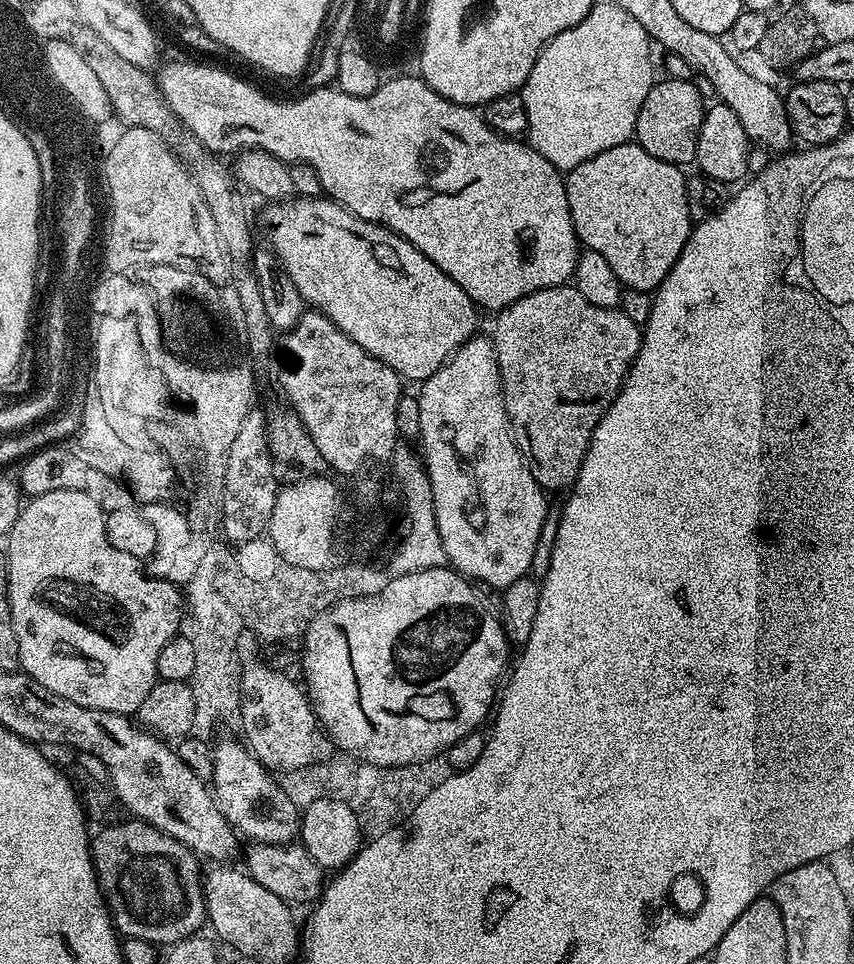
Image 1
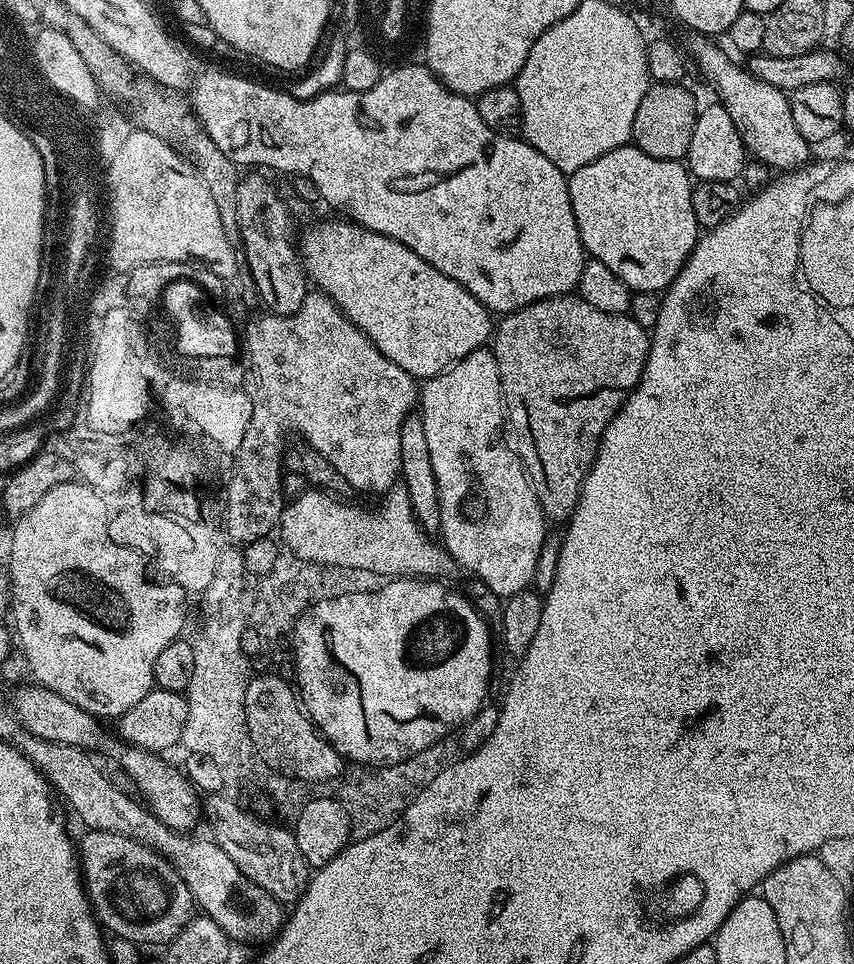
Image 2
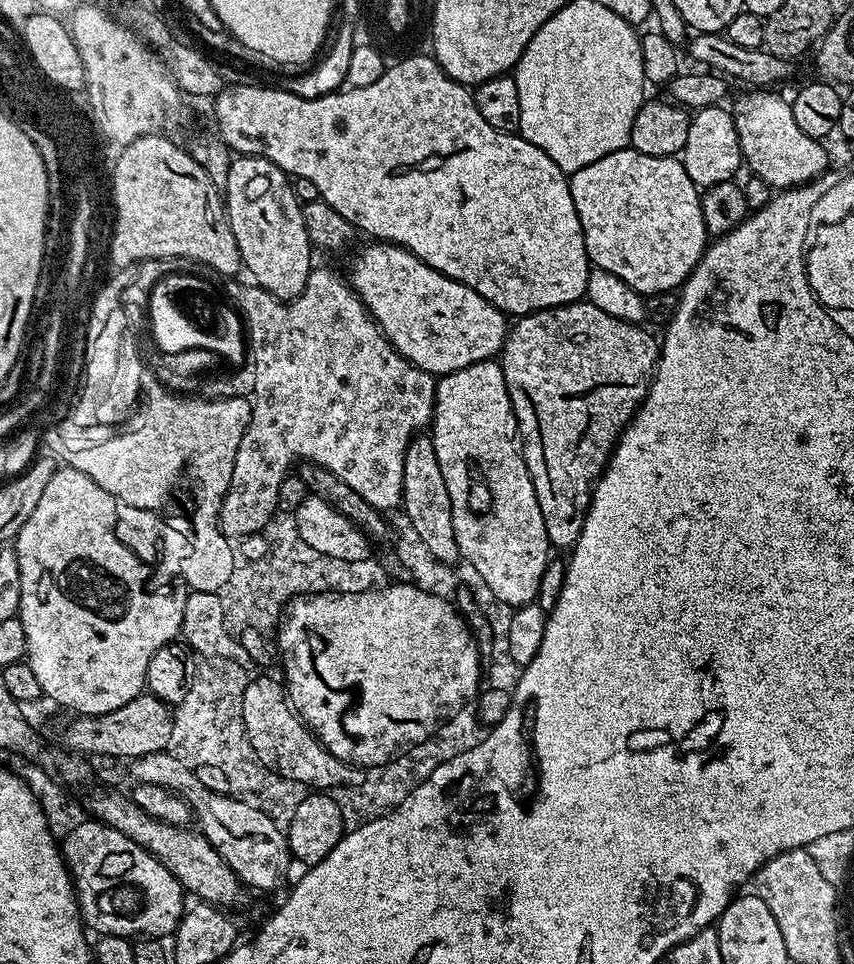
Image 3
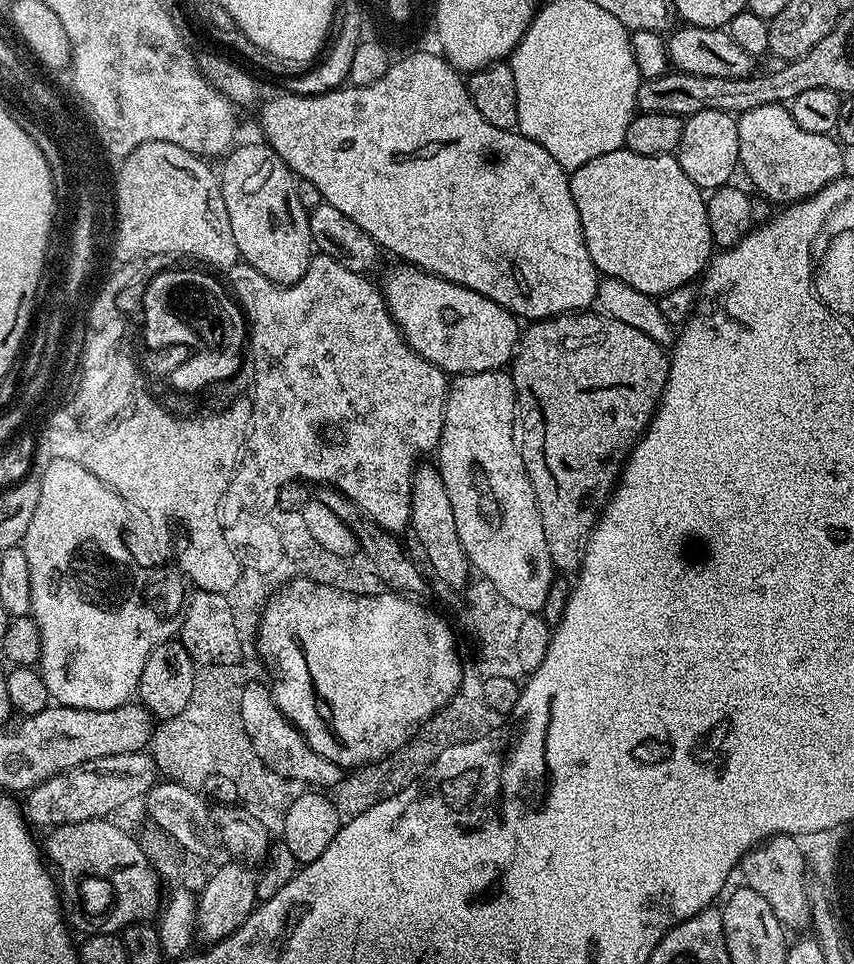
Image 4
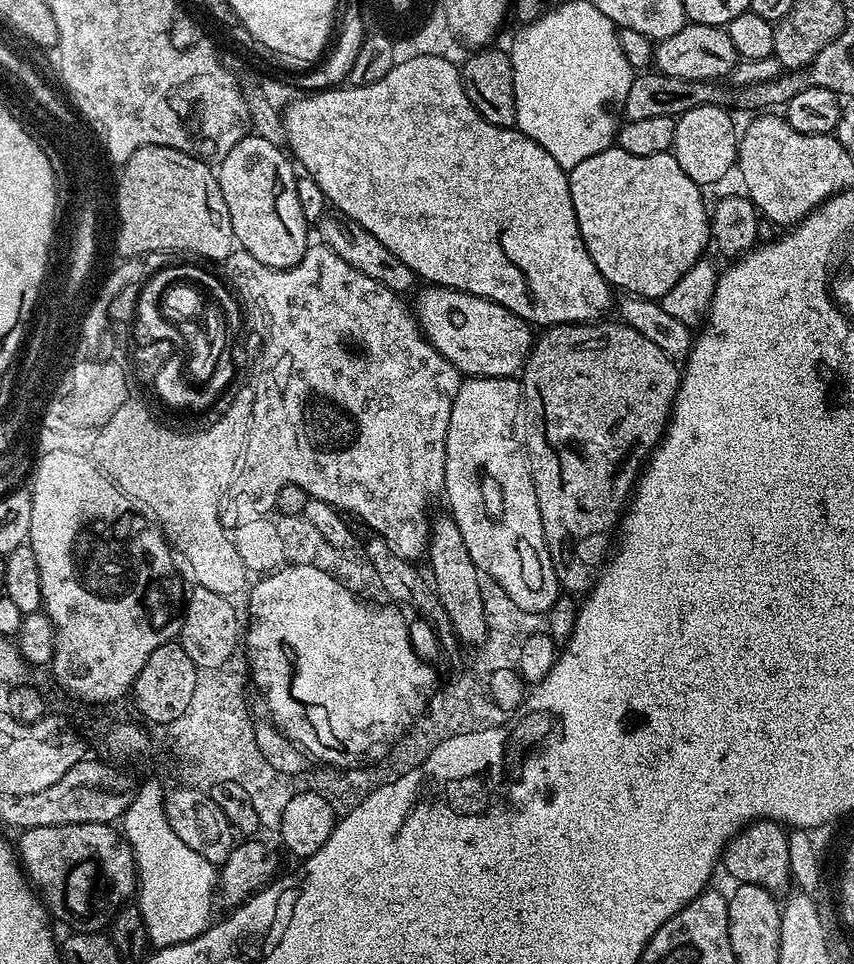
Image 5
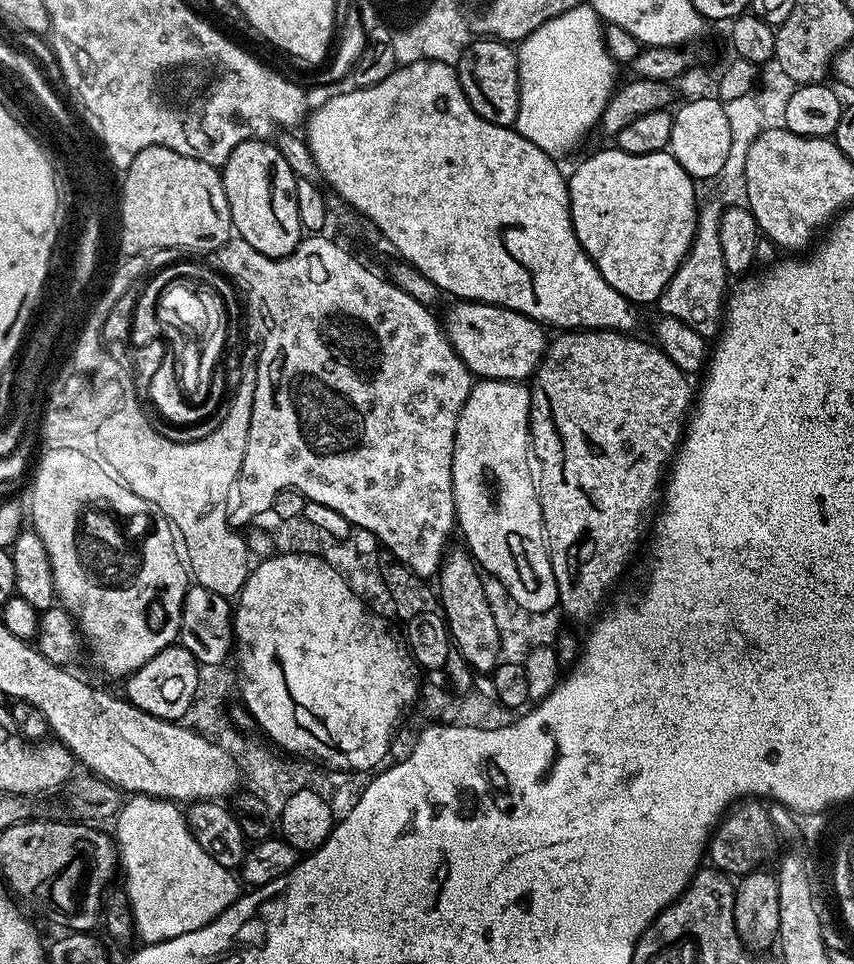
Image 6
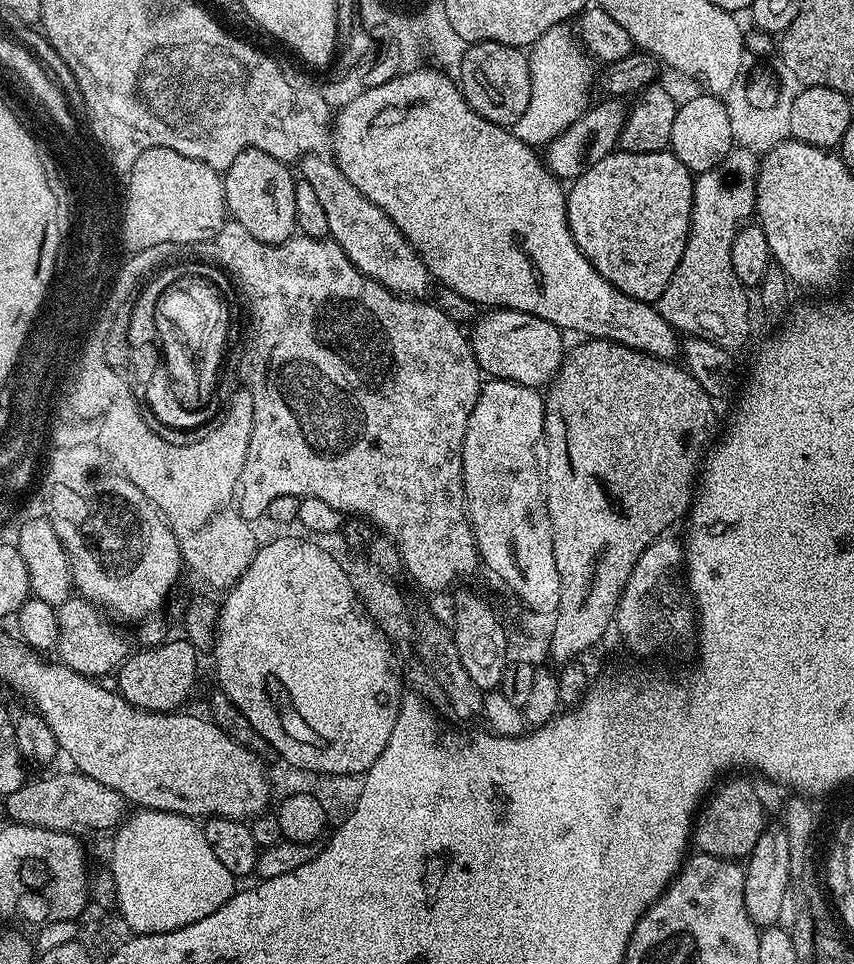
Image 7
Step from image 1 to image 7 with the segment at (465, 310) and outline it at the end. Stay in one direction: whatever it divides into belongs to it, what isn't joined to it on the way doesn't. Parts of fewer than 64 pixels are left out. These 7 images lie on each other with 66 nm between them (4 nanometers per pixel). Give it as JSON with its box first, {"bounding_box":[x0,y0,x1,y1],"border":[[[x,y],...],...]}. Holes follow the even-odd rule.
{"bounding_box":[470,308,566,389],"border":[[[509,308],[488,310],[476,320],[472,329],[470,343],[480,371],[497,380],[543,389],[555,378],[566,355],[561,329],[534,314]]]}

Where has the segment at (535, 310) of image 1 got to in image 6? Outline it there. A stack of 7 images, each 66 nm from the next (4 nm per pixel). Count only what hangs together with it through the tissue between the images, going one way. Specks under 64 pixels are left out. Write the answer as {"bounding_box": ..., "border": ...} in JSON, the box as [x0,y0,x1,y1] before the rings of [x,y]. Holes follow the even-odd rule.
{"bounding_box":[528,330,694,620],"border":[[[568,330],[560,336],[551,341],[548,345],[548,350],[544,354],[544,359],[540,361],[536,371],[530,380],[530,391],[532,394],[532,409],[530,410],[530,418],[528,419],[528,434],[530,437],[530,448],[534,453],[535,459],[538,461],[538,491],[540,494],[540,505],[542,506],[542,518],[544,519],[544,538],[548,542],[548,557],[550,558],[550,566],[554,570],[554,582],[558,586],[558,608],[565,617],[568,616],[572,620],[588,620],[601,615],[602,609],[605,607],[604,599],[608,596],[608,591],[615,586],[620,580],[620,575],[624,572],[624,567],[632,560],[632,555],[636,552],[636,547],[640,544],[640,535],[644,532],[644,511],[652,504],[652,499],[657,499],[658,493],[662,488],[662,481],[666,476],[666,469],[671,465],[677,448],[680,446],[682,439],[682,433],[686,427],[686,421],[690,416],[690,409],[694,404],[694,384],[690,381],[689,373],[678,370],[678,366],[674,366],[674,362],[670,362],[670,358],[667,354],[661,350],[655,343],[649,342],[647,344],[644,340],[635,340],[635,335],[625,334],[623,332],[617,332],[615,330],[610,332],[602,332],[599,330]]]}

